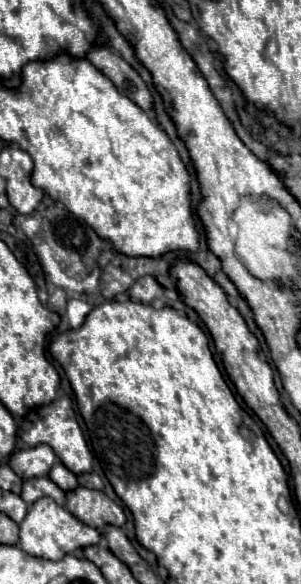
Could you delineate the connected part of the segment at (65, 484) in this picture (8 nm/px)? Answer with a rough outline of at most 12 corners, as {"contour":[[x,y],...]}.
{"contour":[[60,461],[52,467],[50,479],[64,491],[78,487],[76,475]]}

